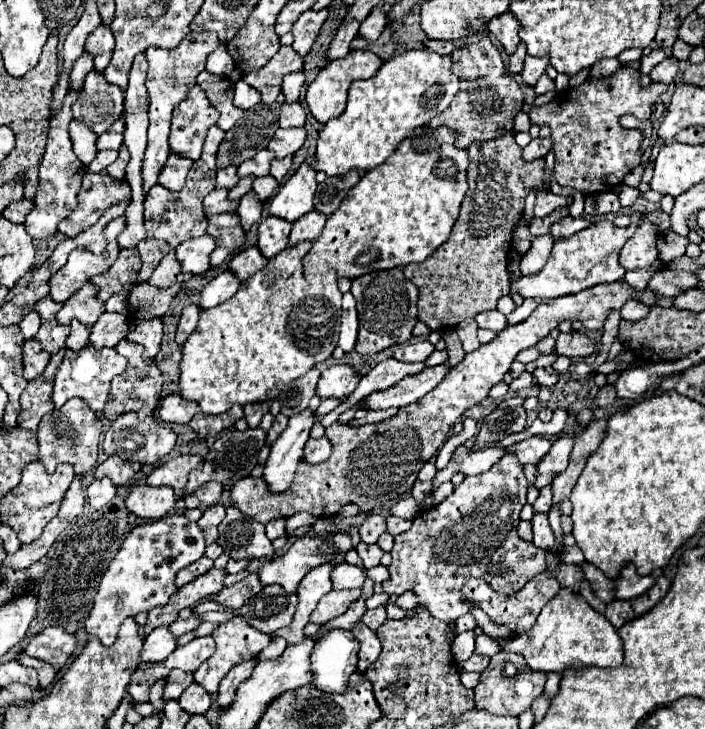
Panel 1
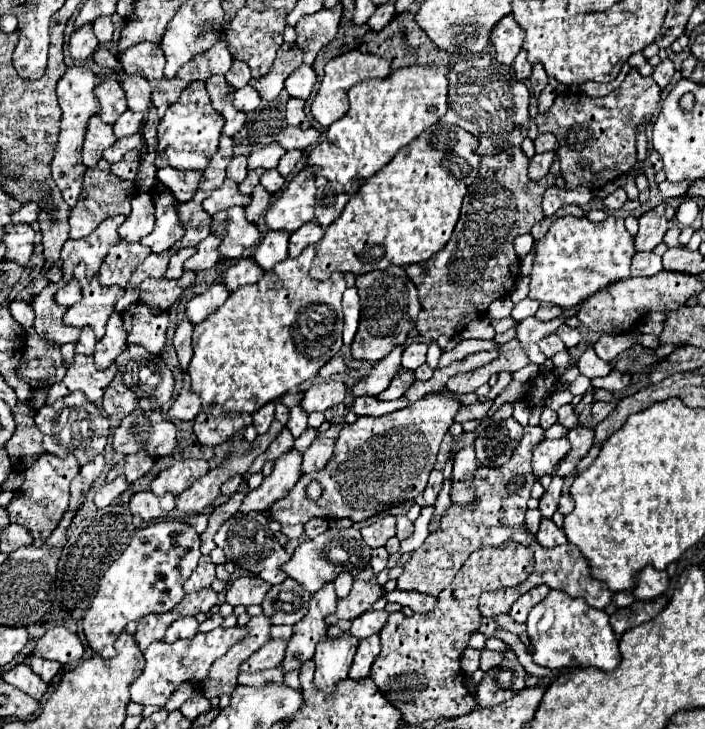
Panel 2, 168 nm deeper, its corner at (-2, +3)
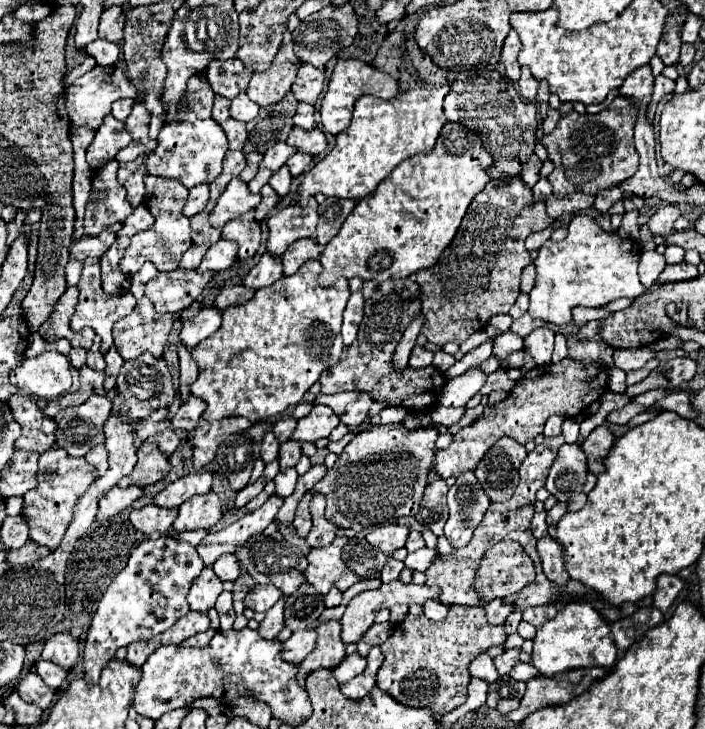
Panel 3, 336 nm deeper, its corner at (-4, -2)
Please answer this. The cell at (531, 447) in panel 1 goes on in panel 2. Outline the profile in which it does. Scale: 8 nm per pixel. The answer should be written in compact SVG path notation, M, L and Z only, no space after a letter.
M559 438L559 440L545 440L543 444L539 444L535 448L533 454L533 470L535 476L541 478L545 474L553 474L555 468L559 466L559 462L567 456L567 452L571 450L571 444L567 438Z

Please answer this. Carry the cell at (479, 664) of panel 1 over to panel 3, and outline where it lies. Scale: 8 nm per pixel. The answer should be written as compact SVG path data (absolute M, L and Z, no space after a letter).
M509 649L501 655L497 655L493 661L495 661L495 667L497 667L497 673L499 675L507 675L511 671L511 667L519 661L519 653L521 649Z

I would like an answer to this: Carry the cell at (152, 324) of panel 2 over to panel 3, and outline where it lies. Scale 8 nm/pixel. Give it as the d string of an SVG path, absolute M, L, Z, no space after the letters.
M143 297L137 301L135 309L115 323L113 339L123 359L135 359L137 355L149 351L153 357L161 357L169 331L173 327L173 315L165 313L155 319L153 303Z

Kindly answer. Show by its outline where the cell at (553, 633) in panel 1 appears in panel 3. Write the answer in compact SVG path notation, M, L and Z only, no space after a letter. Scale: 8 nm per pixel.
M571 601L559 609L553 619L537 627L531 661L545 677L555 677L559 673L585 667L611 669L617 661L617 647L611 637L611 625L601 619L601 613L591 603Z

